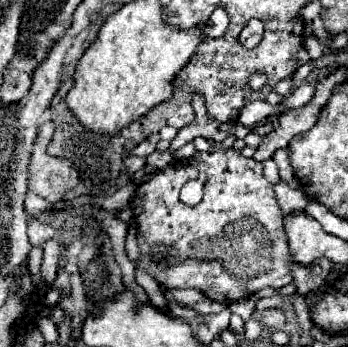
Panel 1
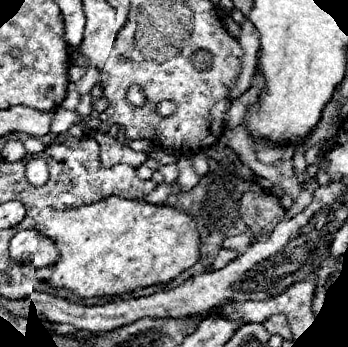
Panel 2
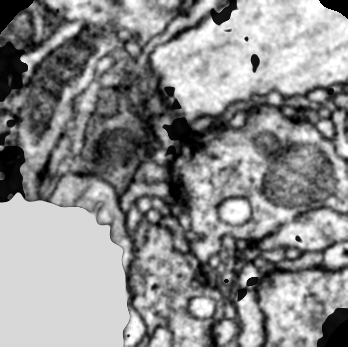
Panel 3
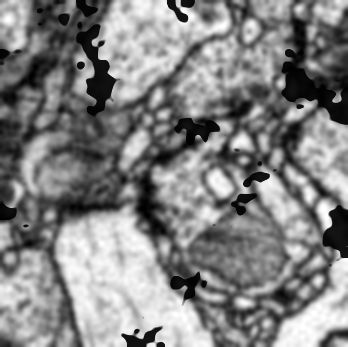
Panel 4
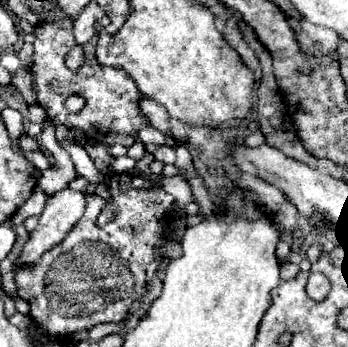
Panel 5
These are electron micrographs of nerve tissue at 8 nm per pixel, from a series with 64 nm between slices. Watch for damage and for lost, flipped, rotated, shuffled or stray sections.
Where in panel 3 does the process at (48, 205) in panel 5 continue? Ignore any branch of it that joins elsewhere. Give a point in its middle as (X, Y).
(320, 229)

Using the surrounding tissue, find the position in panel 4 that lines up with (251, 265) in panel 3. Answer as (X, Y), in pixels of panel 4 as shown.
(269, 151)

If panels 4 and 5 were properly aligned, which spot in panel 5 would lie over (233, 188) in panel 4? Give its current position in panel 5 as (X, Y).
(92, 219)

